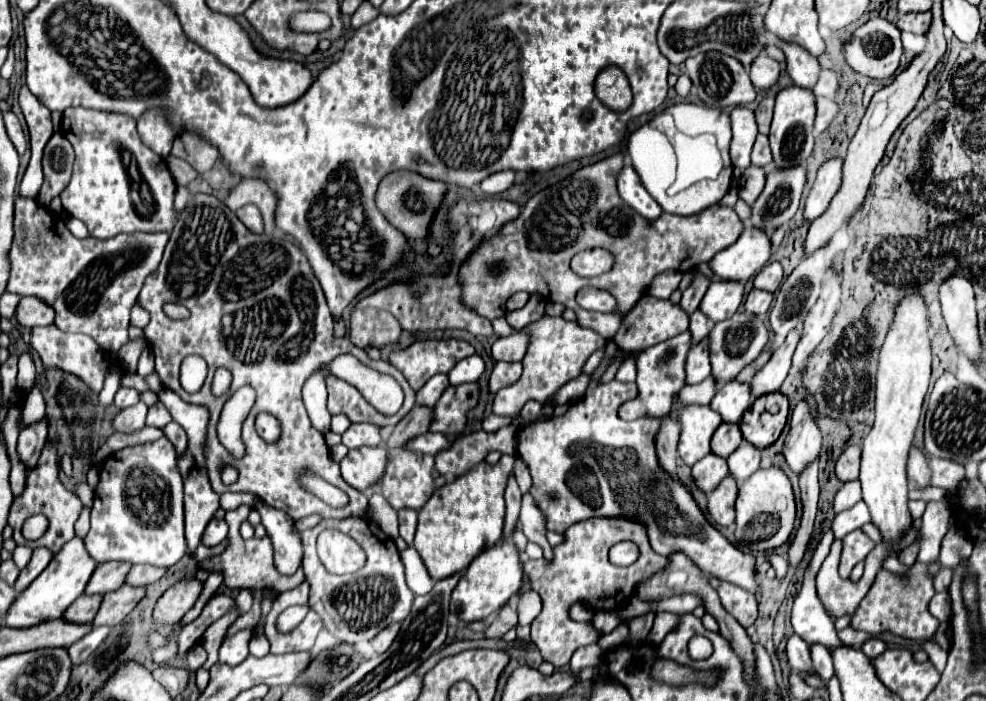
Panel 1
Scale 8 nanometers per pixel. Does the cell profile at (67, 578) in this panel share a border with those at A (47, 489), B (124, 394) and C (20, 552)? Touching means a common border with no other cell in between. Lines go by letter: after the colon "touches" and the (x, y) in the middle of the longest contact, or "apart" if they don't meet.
A: touches (64, 544)
B: apart
C: apart

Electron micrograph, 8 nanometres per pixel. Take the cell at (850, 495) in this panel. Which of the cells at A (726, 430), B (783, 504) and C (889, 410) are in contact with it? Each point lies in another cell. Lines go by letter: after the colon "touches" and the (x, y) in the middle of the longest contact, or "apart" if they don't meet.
A: apart
B: apart
C: touches (861, 488)

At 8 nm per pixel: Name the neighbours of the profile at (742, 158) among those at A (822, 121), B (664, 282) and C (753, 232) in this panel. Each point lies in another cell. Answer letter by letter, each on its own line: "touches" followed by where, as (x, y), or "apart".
A: apart
B: apart
C: apart

